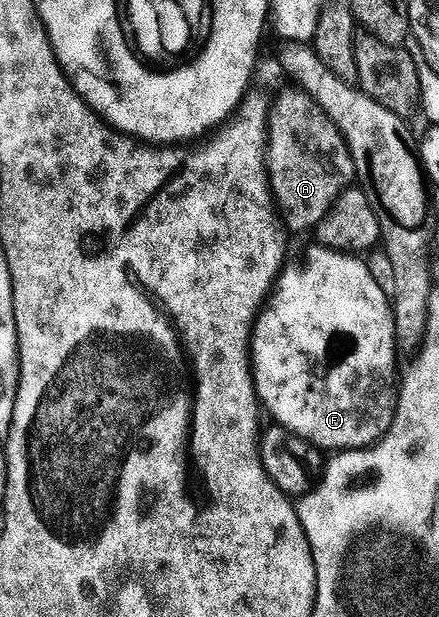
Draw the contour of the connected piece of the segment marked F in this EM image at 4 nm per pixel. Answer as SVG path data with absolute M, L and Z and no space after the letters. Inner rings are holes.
M316 245L307 255L307 264L296 270L288 268L273 291L280 300L275 323L283 323L283 327L275 327L275 339L283 339L287 347L275 359L275 375L283 375L283 387L275 387L275 409L269 413L270 418L292 436L300 435L330 453L374 447L389 433L399 408L400 384L397 369L391 365L391 323L395 320L395 308L388 292L387 295L383 292L374 273L359 259L362 258L351 253ZM323 367L335 367L331 371L331 383L311 383L311 371L323 371Z

